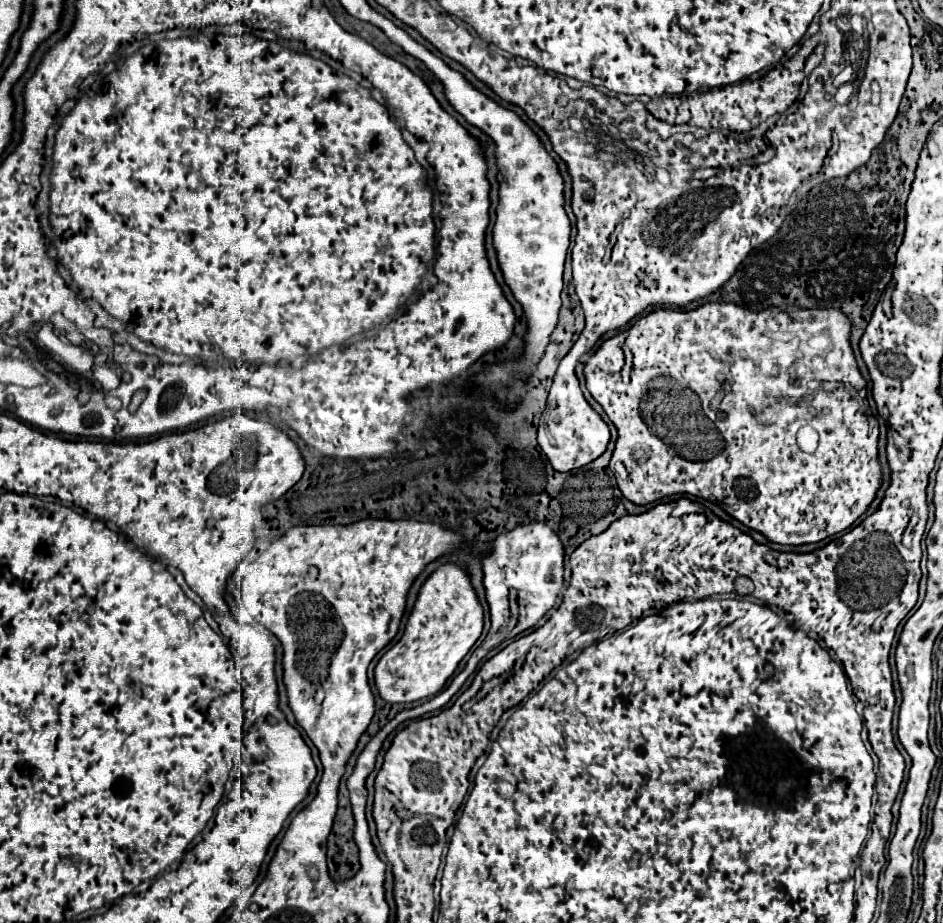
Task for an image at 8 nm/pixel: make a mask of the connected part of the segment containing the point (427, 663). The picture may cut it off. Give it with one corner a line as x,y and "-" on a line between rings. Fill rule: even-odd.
442,564
422,586
404,636
378,662
376,686
386,702
408,704
438,694
482,634
482,606
464,568

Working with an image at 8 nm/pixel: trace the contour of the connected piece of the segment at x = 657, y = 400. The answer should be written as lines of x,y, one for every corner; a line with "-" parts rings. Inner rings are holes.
706,302
694,310
680,310
680,308
656,308
654,312
642,316
634,326
628,330
616,334
614,338
606,340
586,362
584,366
584,376
586,376
586,388
590,390
592,398
604,408
606,416
610,422
618,428
618,440
616,448
610,460
610,468
614,464
622,464
624,472
616,472
618,478
618,488
624,494
626,500
638,506
646,506
652,502
658,502
666,496
674,494
690,494
696,498
704,498
710,502
718,502
724,506
726,514
730,514
734,520
744,524
750,530
756,530
764,534
770,542
776,544
790,544
790,546
800,546
800,544
812,544
820,542
832,534
838,534
852,526
872,504
876,498
880,486
882,486
882,468
880,468
880,458
878,458
878,436
880,428
878,422
868,406
868,388
866,380
862,378
852,346
850,346
850,328
852,322
846,318
842,310
812,310
812,308
802,308
802,312
792,312
792,328
790,336
796,336
790,342
780,342
780,340
770,340
764,336
764,332
780,332
780,326
784,330
784,322
780,322
782,312
762,310
754,312
750,318
742,318
740,314
740,304
736,302
-
778,358
796,358
798,362
794,364
794,370
798,372
796,378
784,378
784,376
774,376
-
802,426
812,426
820,434
820,446
814,454
806,454
798,448
796,444
796,432

